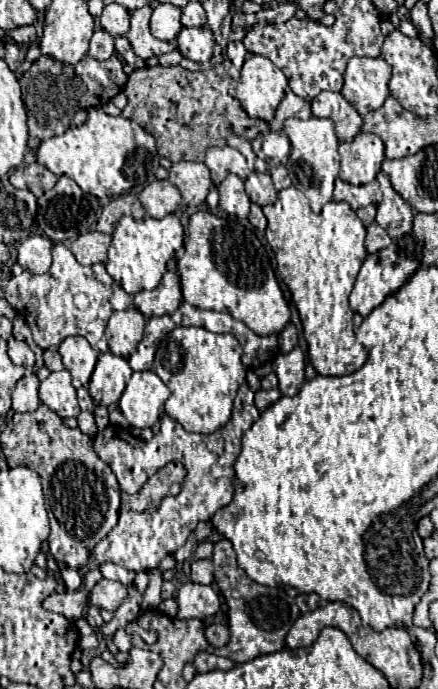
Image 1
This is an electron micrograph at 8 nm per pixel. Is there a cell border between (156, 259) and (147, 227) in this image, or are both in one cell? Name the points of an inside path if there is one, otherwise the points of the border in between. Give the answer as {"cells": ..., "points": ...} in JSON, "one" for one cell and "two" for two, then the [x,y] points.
{"cells":"one","points":[[154,242]]}

